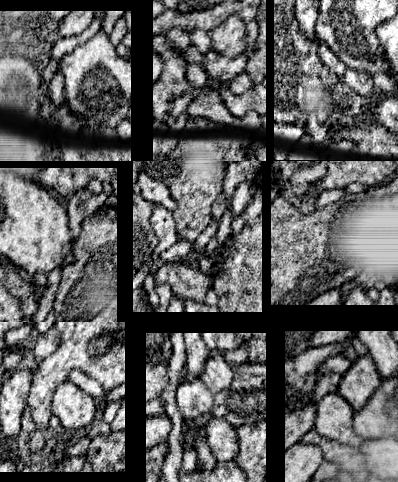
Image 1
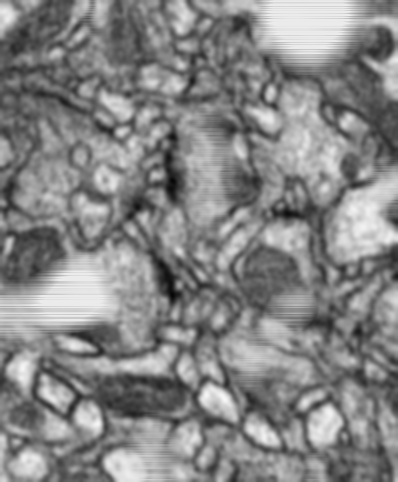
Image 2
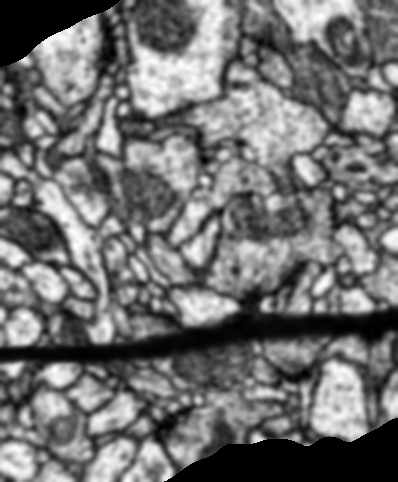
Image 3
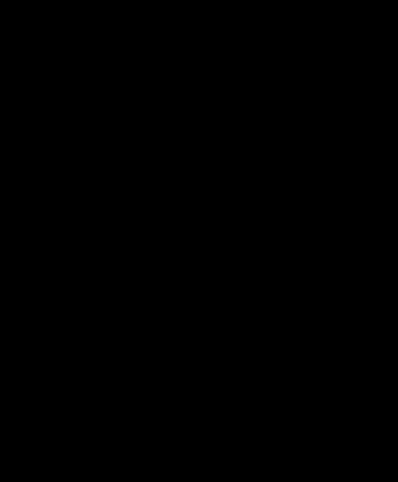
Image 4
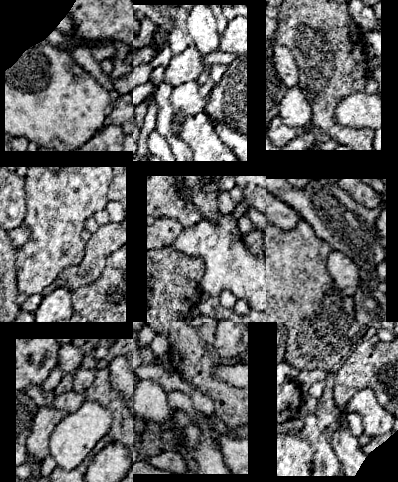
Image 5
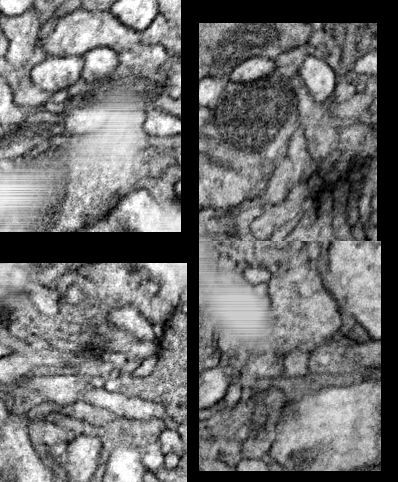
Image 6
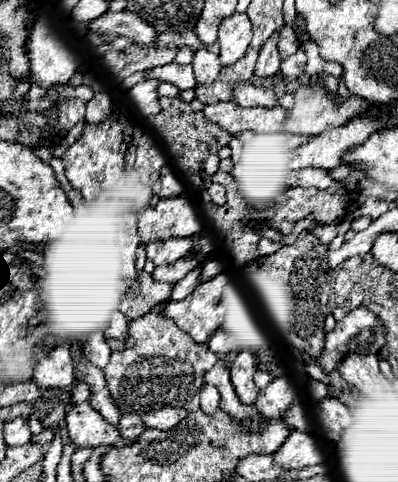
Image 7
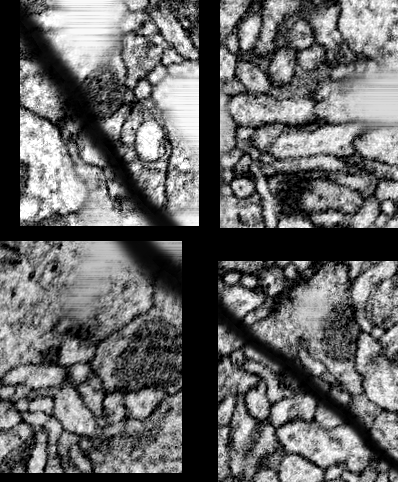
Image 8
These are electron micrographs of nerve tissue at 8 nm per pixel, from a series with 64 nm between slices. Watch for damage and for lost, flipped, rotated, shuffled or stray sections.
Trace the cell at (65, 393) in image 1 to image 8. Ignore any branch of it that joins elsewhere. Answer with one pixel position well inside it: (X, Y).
(69, 407)

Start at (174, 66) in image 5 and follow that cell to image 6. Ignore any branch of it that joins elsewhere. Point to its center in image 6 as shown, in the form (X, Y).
(320, 134)

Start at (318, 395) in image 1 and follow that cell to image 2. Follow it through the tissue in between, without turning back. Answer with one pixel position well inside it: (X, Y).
(77, 385)

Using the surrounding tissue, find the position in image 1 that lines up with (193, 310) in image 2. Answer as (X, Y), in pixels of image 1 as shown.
(190, 288)

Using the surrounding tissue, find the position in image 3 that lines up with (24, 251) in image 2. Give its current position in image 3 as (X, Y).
(237, 370)

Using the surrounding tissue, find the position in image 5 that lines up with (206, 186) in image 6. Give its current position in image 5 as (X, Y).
(256, 182)

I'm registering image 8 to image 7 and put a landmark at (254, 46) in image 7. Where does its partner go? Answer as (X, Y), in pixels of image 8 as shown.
(269, 38)

